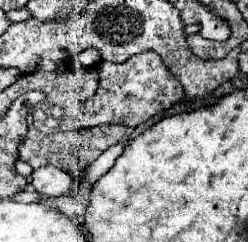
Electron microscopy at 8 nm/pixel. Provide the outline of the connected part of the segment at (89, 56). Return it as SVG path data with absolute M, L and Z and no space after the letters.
M84 50L84 52L80 52L78 56L76 56L76 60L78 60L78 64L80 66L84 66L84 68L88 68L88 66L94 66L94 64L98 64L100 62L100 56L98 56L98 52L96 50Z

